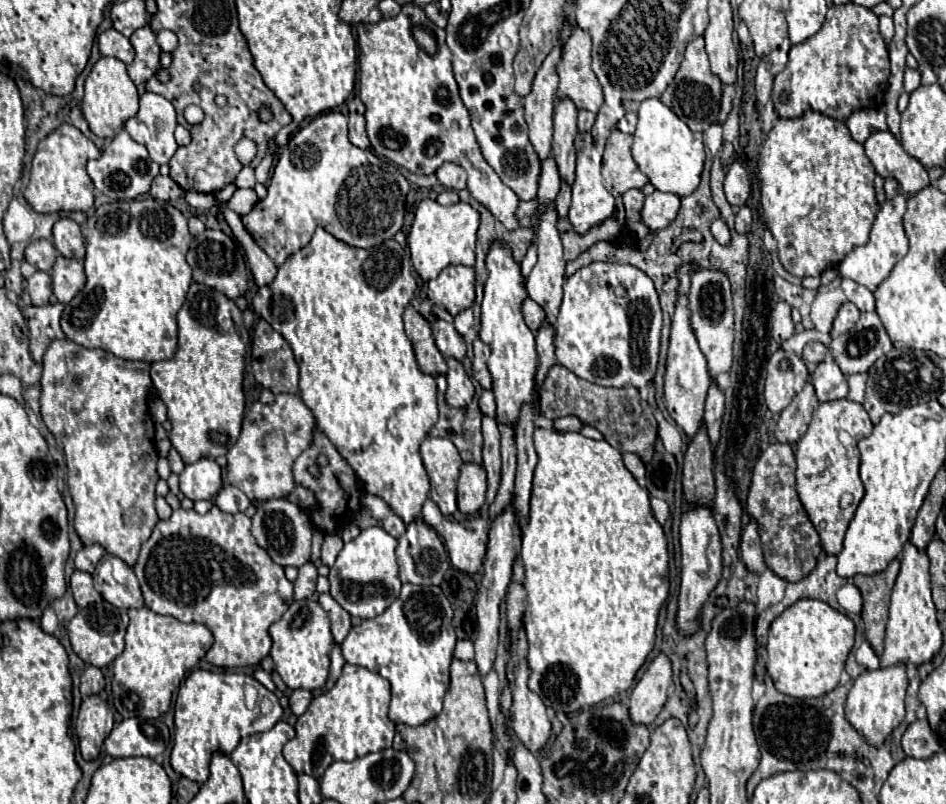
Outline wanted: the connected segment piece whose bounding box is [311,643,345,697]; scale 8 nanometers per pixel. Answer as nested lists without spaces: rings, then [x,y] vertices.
[[[333,643],[333,651],[331,651],[331,675],[329,675],[327,683],[325,683],[321,689],[311,691],[311,695],[317,697],[317,695],[329,691],[329,687],[333,687],[333,683],[335,683],[337,677],[341,675],[341,667],[343,667],[343,665],[345,665],[345,659],[343,659],[343,655],[341,655],[341,647],[339,647],[337,643]]]

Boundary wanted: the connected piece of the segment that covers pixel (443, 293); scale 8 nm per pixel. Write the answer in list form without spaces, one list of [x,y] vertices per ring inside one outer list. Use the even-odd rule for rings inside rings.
[[[463,265],[443,269],[437,279],[427,283],[427,297],[455,317],[475,301],[475,271]]]

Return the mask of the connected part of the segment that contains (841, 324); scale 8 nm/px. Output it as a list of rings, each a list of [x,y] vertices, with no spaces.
[[[845,303],[845,305],[839,309],[839,313],[837,313],[835,321],[833,321],[833,335],[841,335],[841,333],[849,331],[849,329],[857,323],[859,315],[861,315],[861,313],[859,313],[859,309],[857,309],[853,303]]]

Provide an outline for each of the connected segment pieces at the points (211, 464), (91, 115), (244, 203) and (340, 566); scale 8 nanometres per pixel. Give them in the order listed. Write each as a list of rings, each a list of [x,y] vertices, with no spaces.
[[[199,459],[197,463],[185,465],[179,475],[179,485],[185,497],[211,501],[222,487],[222,468],[213,459]]]
[[[101,57],[91,73],[85,79],[85,97],[83,97],[83,117],[89,123],[89,129],[97,137],[113,137],[129,117],[137,115],[139,109],[139,95],[135,83],[127,75],[125,63],[121,63],[115,57]]]
[[[239,189],[235,191],[235,195],[227,201],[229,209],[233,209],[239,215],[247,215],[257,203],[257,195],[253,189]]]
[[[375,525],[361,529],[361,533],[353,541],[345,543],[335,565],[329,569],[331,597],[355,617],[373,619],[381,615],[401,591],[395,547],[397,539],[391,537],[383,527]]]

